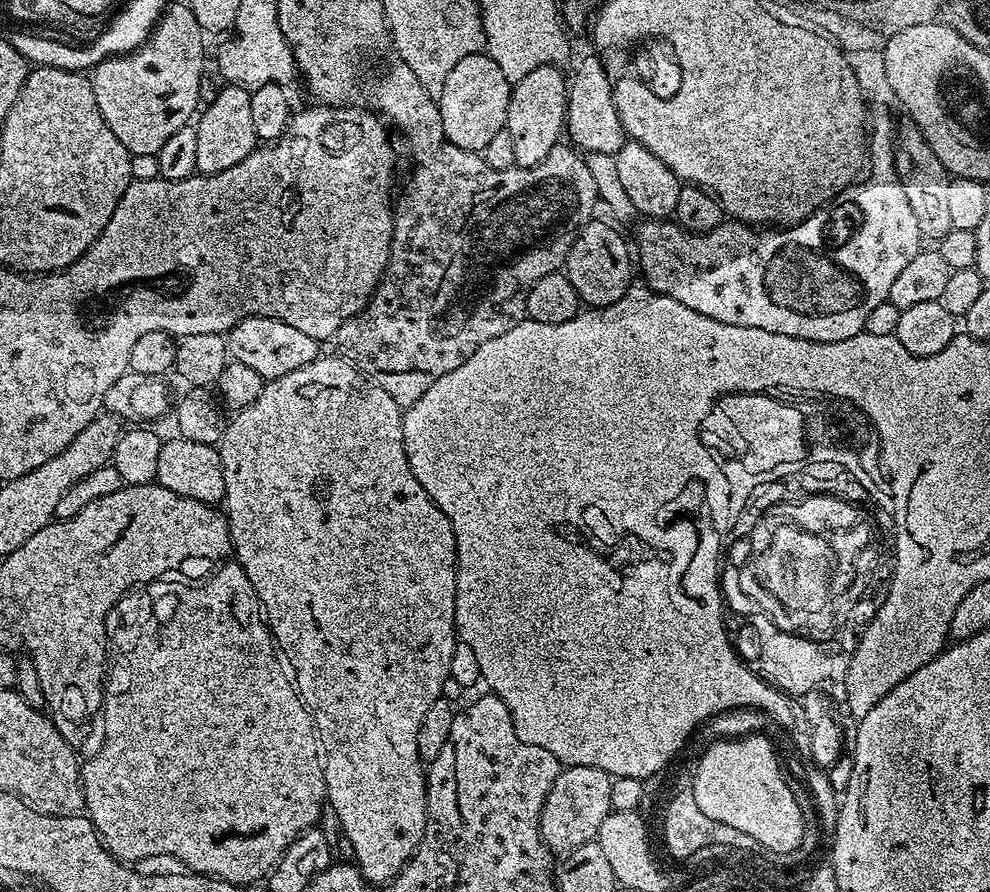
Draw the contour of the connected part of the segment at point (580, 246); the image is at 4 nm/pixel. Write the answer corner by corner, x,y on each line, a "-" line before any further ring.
593,218
581,228
570,246
563,266
574,290
578,290
581,301
588,308
605,308
618,302
618,298
626,294
628,285
634,280
634,256
630,251
629,241
627,244
623,234
618,229
611,228
616,226
607,219
600,219

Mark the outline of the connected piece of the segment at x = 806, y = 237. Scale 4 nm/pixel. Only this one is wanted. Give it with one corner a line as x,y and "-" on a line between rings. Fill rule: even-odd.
884,112
878,113
873,120
871,117
866,152
870,157
870,164
872,160
872,177
865,184
856,182
845,188
838,197
839,203
832,206
837,206
837,208
828,206
818,208
798,224
784,227
768,226
761,230
759,227
739,222
722,222
714,230
697,234
688,232
675,222
645,219
640,222
644,224
640,224
636,228
636,244
634,240
634,252
638,257
638,272
639,275
640,272
644,275
641,276
643,283
656,291
658,295
674,298
674,302
682,302
682,306
690,306
690,310
694,310
698,314
706,314
706,318
714,318
714,322
726,322
726,326
746,326
754,330
770,330
770,334
786,334
790,338
808,340
811,344
814,342
842,342
846,338
854,338
858,333
864,331
864,323
866,318
870,316
870,310
874,310
874,306
882,306
887,301
890,285
894,283
894,278
898,278
898,274
910,262
910,258
914,258
914,254
918,254
922,250
918,218
914,218
914,213
910,211
910,202
906,202
906,194
902,194
902,186
896,179
894,120
891,120
-
852,215
860,216
860,225
857,228
848,228
852,224
852,220
848,216

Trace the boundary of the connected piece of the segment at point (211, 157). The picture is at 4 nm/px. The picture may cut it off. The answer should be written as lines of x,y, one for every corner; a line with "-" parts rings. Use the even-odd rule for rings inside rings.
228,82
223,86
225,88
208,105
203,105
194,124
198,134
196,171
201,176
218,174
222,170
230,170
230,166
238,166
238,162
242,162
242,158
246,158
246,154
250,154
258,146
250,111
251,91
237,83

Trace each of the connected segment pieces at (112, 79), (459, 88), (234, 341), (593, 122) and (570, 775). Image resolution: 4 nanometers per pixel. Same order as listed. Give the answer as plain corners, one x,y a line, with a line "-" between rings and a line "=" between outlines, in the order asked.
172,2
141,48
124,56
112,56
91,69
98,110
102,110
106,126
114,130
114,138
133,156
156,155
166,146
170,134
182,130
197,115
206,59
204,39
205,33
187,3
=
483,51
462,58
448,73
442,94
438,99
440,113
442,114
442,130
446,134
446,138
450,138
450,142
454,142
454,146
458,146
462,150
483,153
487,143
490,142
490,138
506,127
511,97
512,85
502,75
498,62
494,62
=
247,316
226,333
226,339
229,357
252,367
255,372
262,374
266,382
280,380
294,370
302,370
302,366
310,366
310,362
319,360
322,355
321,341
310,338
310,334
302,334
302,330
294,326
286,326
286,322
278,318
=
584,56
576,65
573,63
572,76
567,81
568,107
566,109
566,136
577,149
585,153
598,152
615,156
626,142
624,127
616,117
616,107
612,101
613,81
608,80
604,64
596,56
=
594,766
565,767
548,791
540,815
540,833
546,846
556,854
567,854
583,844
591,844
599,837
600,827
614,810
611,788
614,777

